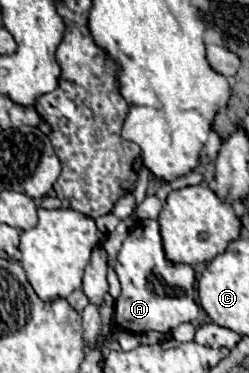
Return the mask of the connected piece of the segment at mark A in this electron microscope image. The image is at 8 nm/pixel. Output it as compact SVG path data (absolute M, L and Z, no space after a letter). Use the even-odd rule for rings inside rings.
M140 220L122 244L118 262L114 266L122 284L122 294L116 302L116 324L128 332L144 334L148 330L172 332L182 322L194 322L200 316L200 308L194 302L194 270L188 264L174 264L164 258L162 238L156 220ZM150 276L162 278L162 290L150 290Z

